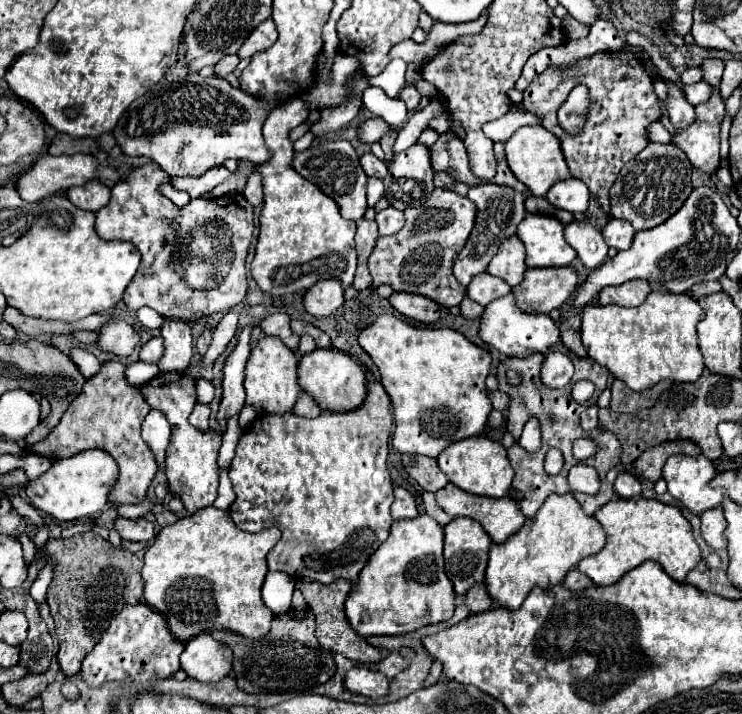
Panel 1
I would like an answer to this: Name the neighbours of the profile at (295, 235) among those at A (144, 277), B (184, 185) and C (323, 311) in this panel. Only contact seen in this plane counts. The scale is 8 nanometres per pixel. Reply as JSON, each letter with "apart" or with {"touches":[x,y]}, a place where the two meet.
{"A":{"touches":[226,194]},"B":{"touches":[221,182]},"C":{"touches":[325,279]}}

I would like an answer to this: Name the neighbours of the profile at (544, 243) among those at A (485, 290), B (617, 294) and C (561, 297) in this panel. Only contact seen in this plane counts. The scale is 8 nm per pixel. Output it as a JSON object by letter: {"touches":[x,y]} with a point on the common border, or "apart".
{"A":"apart","B":"apart","C":{"touches":[549,267]}}

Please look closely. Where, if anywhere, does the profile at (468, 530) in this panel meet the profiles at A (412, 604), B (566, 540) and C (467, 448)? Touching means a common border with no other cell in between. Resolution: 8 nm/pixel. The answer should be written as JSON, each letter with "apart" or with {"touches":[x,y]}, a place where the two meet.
{"A":{"touches":[444,566]},"B":{"touches":[487,562]},"C":"apart"}

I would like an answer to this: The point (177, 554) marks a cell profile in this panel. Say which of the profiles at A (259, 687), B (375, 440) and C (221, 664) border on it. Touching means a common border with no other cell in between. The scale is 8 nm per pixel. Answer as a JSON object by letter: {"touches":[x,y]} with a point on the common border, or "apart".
{"A":{"touches":[245,635]},"B":{"touches":[256,532]},"C":{"touches":[197,635]}}

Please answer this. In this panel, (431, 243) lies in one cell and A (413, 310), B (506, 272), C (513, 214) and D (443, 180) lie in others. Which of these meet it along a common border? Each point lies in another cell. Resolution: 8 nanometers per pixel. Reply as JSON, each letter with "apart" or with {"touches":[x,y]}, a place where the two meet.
{"A":{"touches":[420,295]},"B":"apart","C":{"touches":[465,243]},"D":{"touches":[451,191]}}

